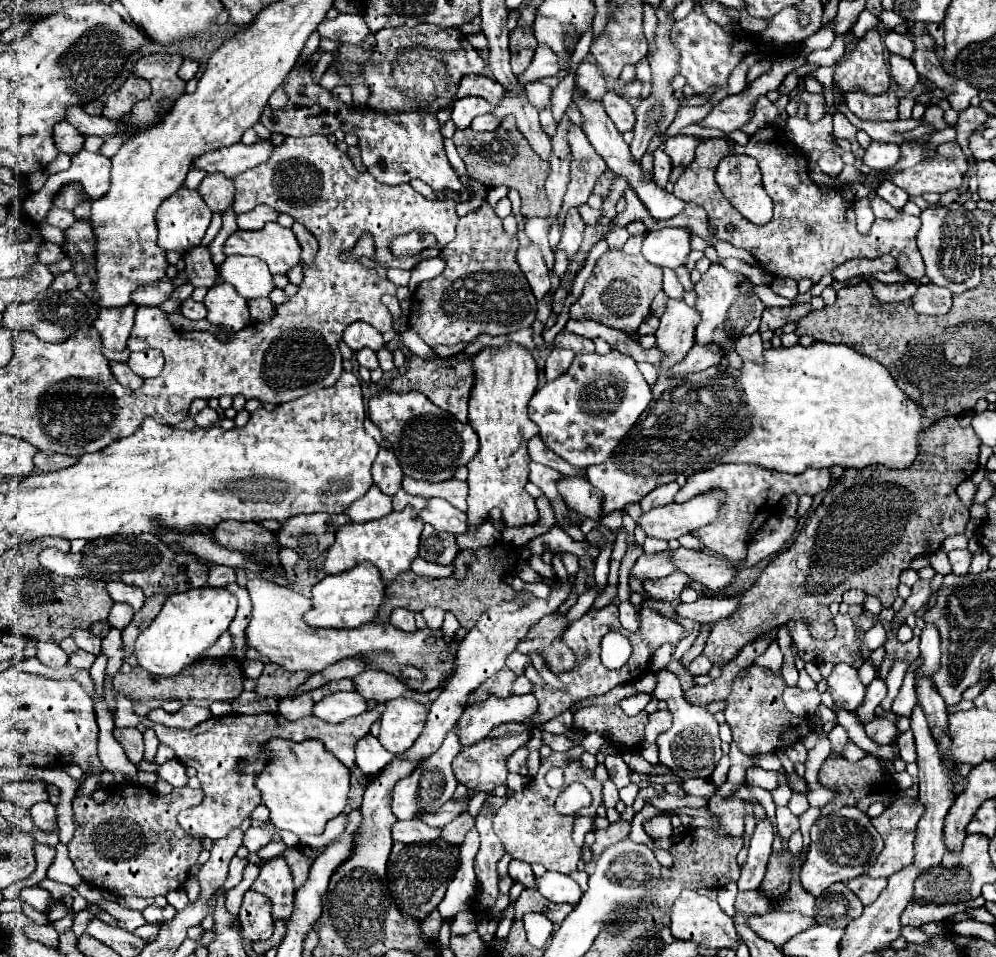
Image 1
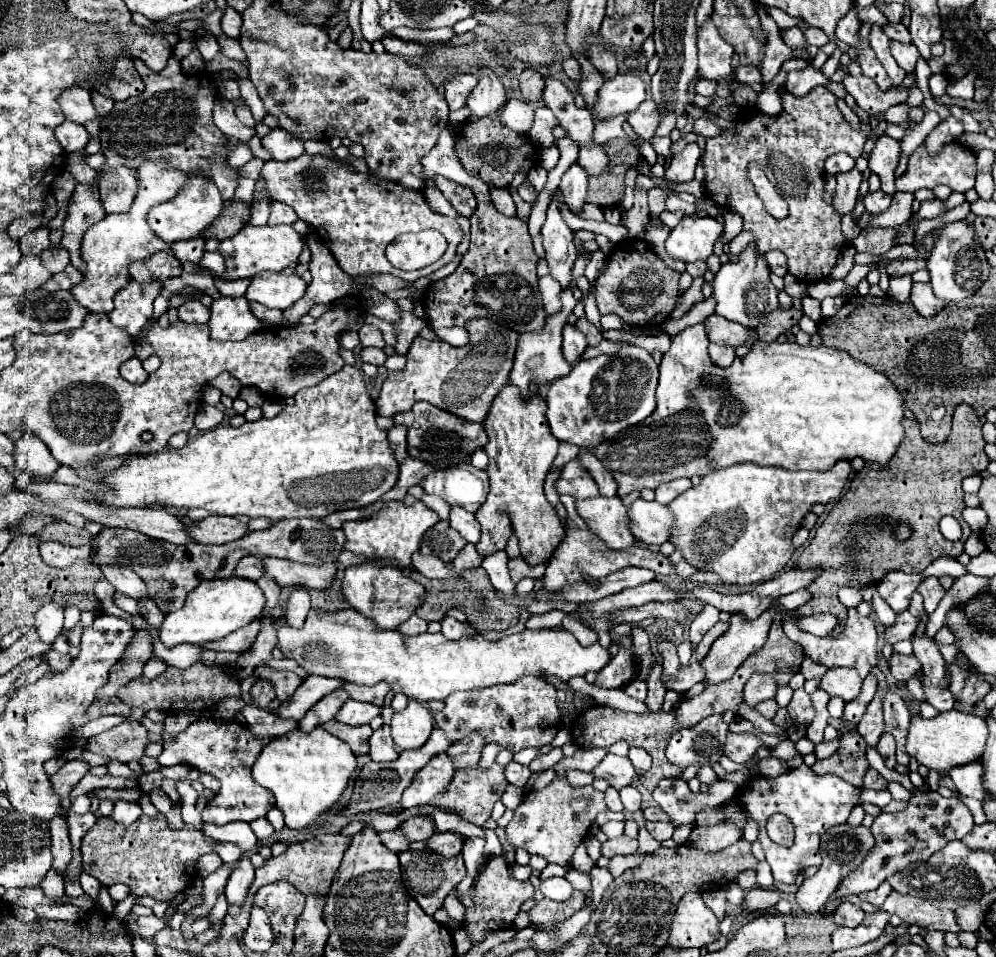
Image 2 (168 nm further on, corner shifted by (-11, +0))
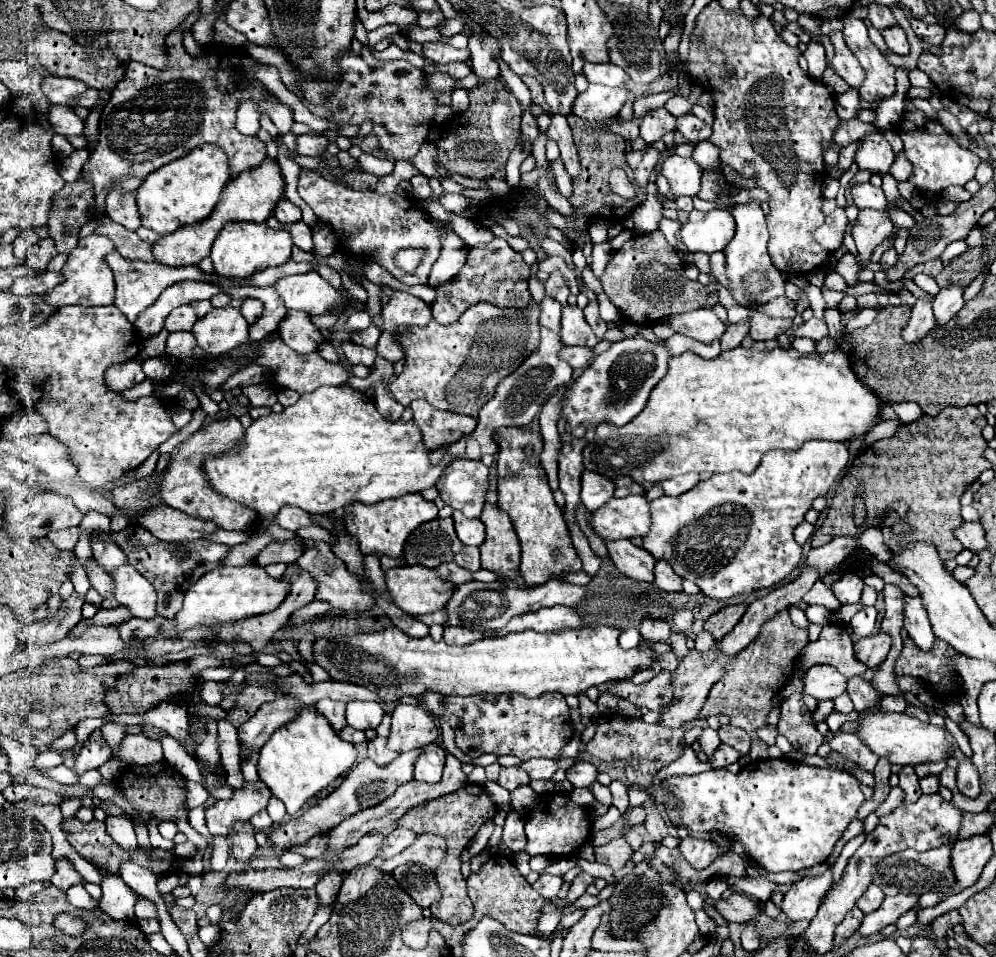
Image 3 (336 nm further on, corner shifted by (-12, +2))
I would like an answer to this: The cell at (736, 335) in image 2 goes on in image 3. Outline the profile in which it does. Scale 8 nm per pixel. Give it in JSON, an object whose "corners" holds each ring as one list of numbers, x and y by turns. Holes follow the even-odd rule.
{"corners":[[711,308,693,310,687,314,679,314,679,316,667,316,667,318,653,324,653,332,661,340,679,332,679,334,685,334,693,340,705,342,705,344,719,340,725,334,725,330,727,330,727,324,723,324]]}

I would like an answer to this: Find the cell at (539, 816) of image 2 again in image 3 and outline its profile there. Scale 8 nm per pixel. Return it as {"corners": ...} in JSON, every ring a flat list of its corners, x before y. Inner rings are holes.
{"corners":[[557,794,553,796,553,806,547,810,545,806,537,806,529,812,525,820,525,834,527,834,527,848,525,852,537,856,573,856,589,838,591,822,589,822,589,808,575,804,569,796]]}

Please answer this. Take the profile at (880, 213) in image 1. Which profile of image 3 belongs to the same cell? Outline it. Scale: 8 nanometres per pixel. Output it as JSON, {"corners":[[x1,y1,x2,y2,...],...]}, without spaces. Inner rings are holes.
{"corners":[[869,182,851,186,851,196,857,208,875,208,875,210,887,208,887,198,883,194,883,188,875,188]]}

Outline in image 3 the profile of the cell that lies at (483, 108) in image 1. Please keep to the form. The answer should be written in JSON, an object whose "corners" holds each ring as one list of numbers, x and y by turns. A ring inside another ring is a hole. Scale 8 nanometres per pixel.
{"corners":[[477,34,469,36,469,52,471,52,471,62,473,62,471,70,473,70,473,74,477,74,479,86,483,86,491,78,499,76,499,66,493,60,493,54,499,52,499,46,501,46,501,42,493,36,489,36,489,38,477,36]]}

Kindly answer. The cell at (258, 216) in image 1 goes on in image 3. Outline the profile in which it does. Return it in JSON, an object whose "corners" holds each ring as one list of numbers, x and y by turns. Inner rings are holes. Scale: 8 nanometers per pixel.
{"corners":[[281,200,281,202,275,206,275,218,277,218,281,224,289,226,289,224,301,220,301,210,299,210,295,204,291,204,289,200]]}

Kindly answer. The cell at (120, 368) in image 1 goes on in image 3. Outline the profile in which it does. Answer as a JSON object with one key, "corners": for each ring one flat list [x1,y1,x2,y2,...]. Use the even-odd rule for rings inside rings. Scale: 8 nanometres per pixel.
{"corners":[[135,358,127,360,123,364,115,364,105,372,107,386,111,390,117,390,117,392,129,390,143,380,145,380,145,376,143,376,143,370,141,370,141,362,137,362]]}

